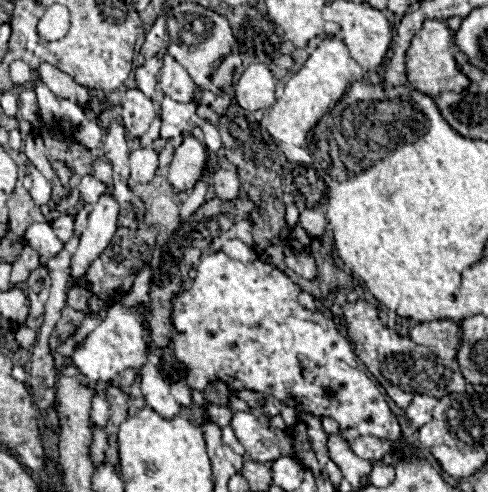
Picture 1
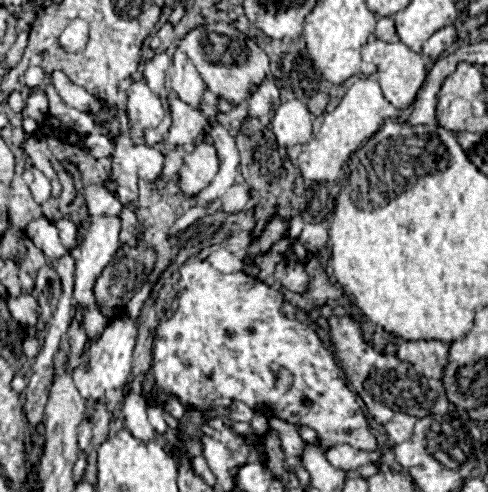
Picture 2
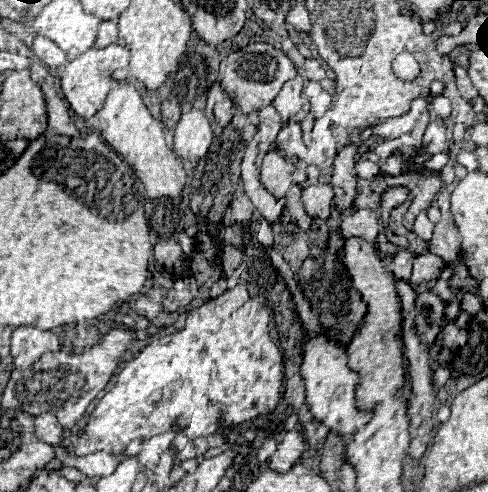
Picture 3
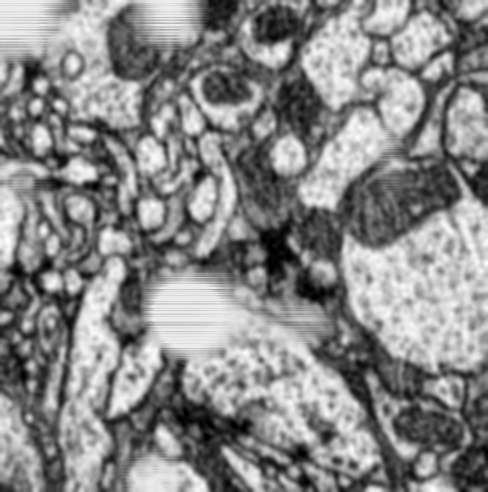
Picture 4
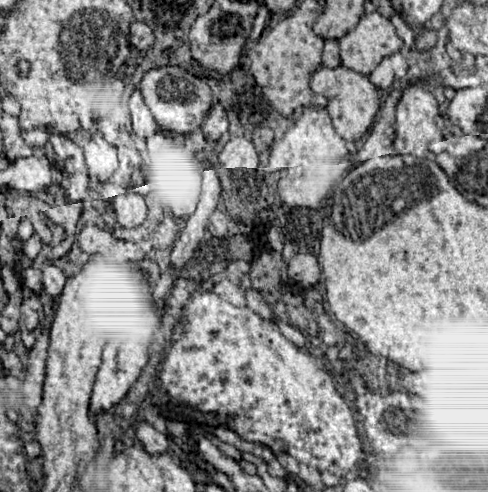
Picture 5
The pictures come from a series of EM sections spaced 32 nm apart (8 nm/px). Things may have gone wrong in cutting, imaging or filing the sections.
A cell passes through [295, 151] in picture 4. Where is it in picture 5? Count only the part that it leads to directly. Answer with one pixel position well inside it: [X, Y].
[239, 160]

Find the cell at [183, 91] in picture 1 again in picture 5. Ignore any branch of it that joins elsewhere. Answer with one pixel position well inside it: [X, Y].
[144, 125]

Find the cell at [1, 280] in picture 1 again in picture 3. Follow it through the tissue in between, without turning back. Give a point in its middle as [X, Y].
[470, 304]

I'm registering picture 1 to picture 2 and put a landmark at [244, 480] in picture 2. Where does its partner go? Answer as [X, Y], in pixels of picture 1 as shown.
[280, 475]

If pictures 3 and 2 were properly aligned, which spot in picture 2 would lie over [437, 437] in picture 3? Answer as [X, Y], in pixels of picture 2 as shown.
[19, 405]

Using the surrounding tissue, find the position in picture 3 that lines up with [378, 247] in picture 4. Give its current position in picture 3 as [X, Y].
[108, 221]

